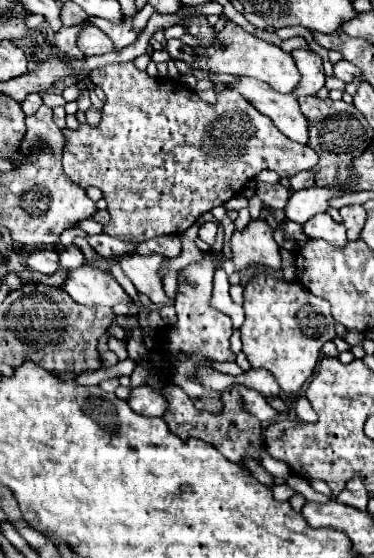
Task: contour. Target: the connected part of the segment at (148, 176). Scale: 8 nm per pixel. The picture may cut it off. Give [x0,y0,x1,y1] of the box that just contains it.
[63,62,319,242]

